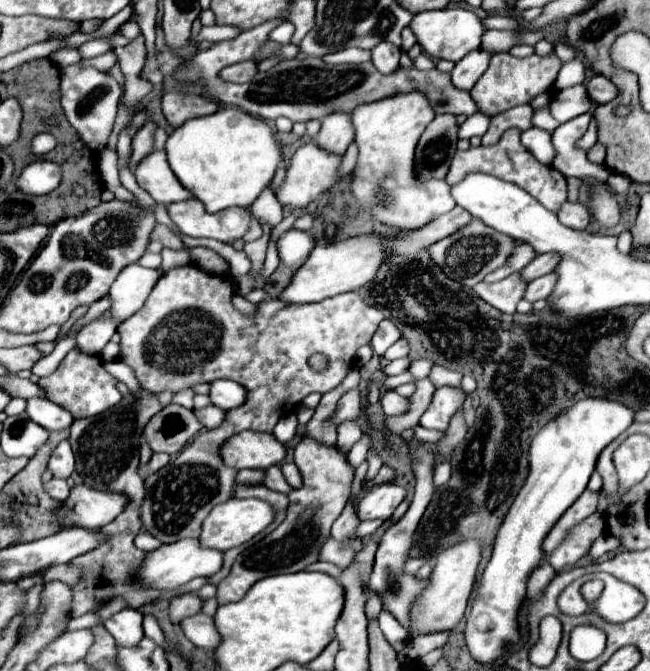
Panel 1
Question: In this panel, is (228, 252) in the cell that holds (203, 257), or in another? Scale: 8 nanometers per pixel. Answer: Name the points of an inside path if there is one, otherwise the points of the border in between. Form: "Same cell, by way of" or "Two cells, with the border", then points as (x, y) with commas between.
Two cells, with the border (190, 248), (204, 246), (216, 251), (218, 255), (221, 255), (222, 257), (224, 257), (224, 259), (226, 259), (226, 261), (228, 261), (228, 275)

